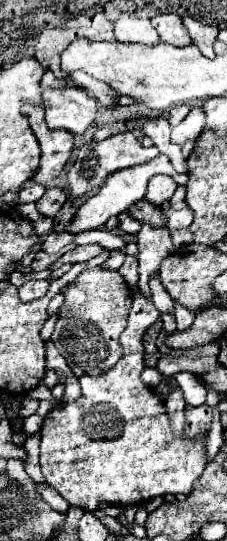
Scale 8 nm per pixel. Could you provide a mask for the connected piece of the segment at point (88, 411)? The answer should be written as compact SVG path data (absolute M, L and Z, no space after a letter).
M138 292L130 308L128 326L120 334L120 346L124 350L120 362L100 376L84 374L80 378L80 398L70 404L58 404L42 422L42 474L70 506L94 512L100 502L142 506L156 496L190 494L194 480L208 464L208 432L202 434L202 440L188 434L172 434L164 400L140 378L144 370L142 338L158 318L160 312L152 300Z

